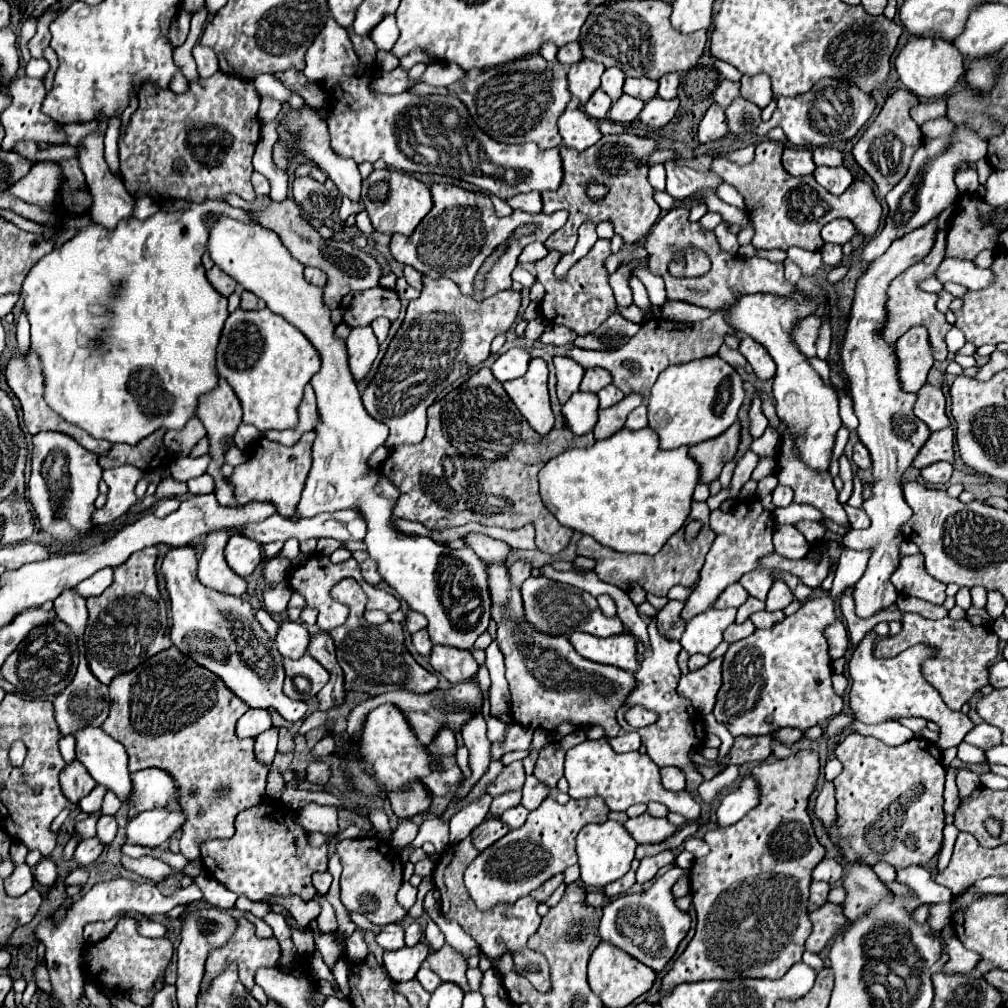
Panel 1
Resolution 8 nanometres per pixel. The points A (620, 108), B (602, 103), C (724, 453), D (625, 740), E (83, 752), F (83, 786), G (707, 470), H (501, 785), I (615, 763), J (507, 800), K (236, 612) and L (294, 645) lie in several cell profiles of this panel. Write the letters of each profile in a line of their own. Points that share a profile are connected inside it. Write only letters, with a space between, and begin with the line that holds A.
A
B
C G
D
E
F
H
I
J
K
L

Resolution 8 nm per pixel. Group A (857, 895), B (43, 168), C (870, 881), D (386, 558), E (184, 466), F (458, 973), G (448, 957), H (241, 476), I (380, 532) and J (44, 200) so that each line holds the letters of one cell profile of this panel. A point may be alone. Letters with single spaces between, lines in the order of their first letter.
A C
B J
D I
E
F G
H

